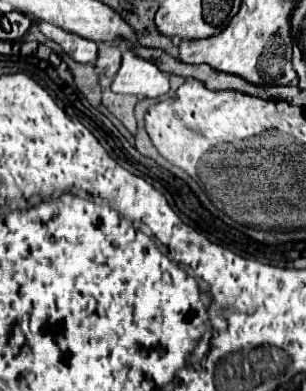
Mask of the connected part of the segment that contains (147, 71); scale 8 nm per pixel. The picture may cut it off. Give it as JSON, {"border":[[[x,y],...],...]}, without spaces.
{"border":[[[131,49],[123,53],[123,63],[113,79],[111,89],[123,95],[137,97],[163,97],[169,93],[169,75],[159,71],[151,61],[141,59]]]}

